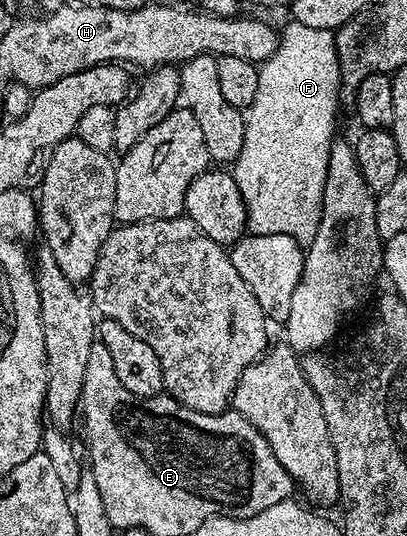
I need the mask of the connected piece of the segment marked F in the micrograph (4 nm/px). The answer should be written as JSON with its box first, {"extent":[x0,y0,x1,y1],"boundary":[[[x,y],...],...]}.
{"extent":[232,22,340,244],"boundary":[[[294,22],[292,28],[295,34],[284,38],[273,56],[261,63],[258,91],[253,104],[244,114],[244,148],[238,161],[233,163],[232,173],[242,193],[246,205],[246,220],[253,233],[286,234],[299,243],[306,244],[316,236],[322,219],[322,197],[326,188],[330,144],[335,137],[334,105],[338,102],[340,67],[331,31],[308,28],[300,22]]]}

